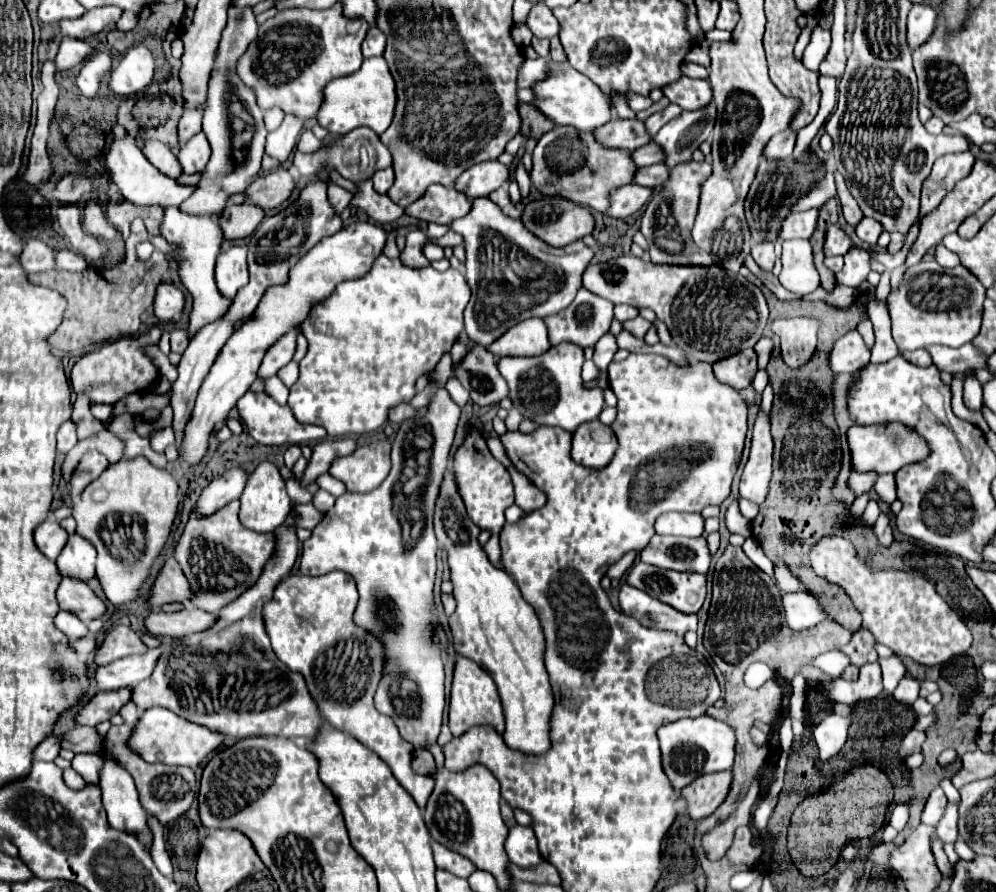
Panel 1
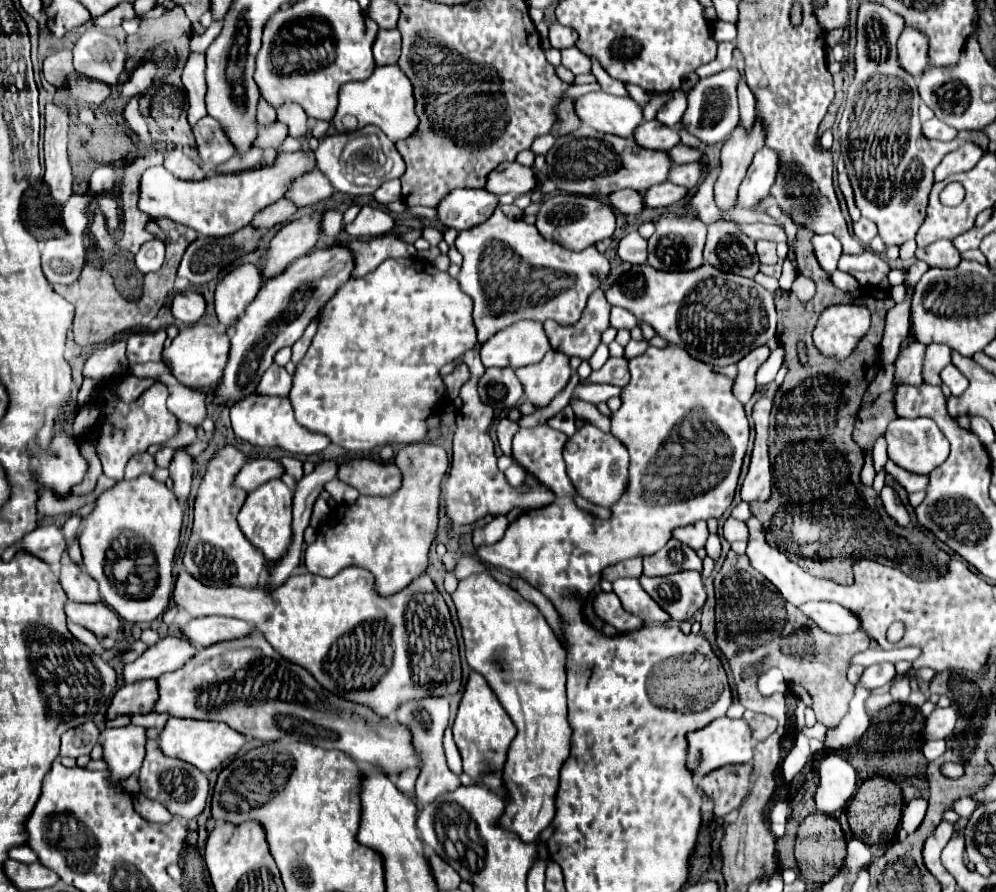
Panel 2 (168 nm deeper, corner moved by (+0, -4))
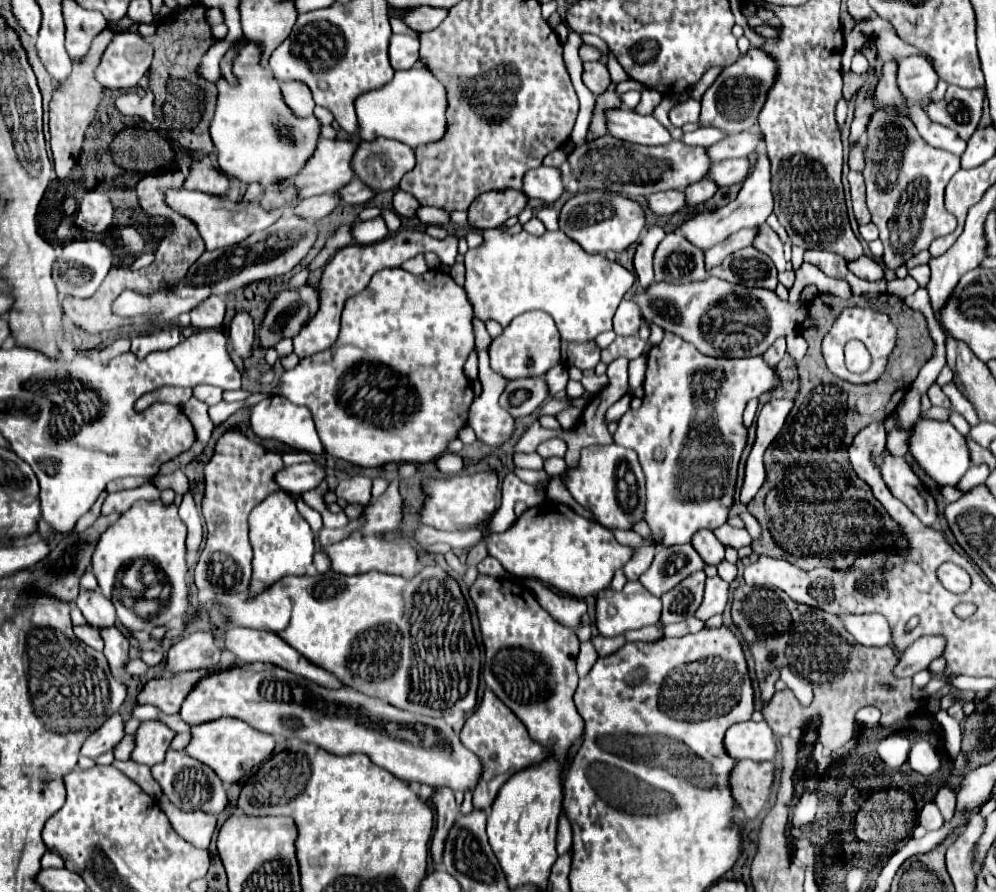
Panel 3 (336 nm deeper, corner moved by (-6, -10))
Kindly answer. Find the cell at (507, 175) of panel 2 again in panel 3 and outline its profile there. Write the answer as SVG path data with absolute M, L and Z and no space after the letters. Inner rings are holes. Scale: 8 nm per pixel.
M540 166L534 172L528 172L522 190L526 192L526 196L540 198L546 204L556 202L564 194L564 182L562 182L560 170L558 168Z

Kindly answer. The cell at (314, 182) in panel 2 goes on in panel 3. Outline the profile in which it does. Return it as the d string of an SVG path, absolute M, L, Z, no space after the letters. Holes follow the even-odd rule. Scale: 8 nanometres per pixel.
M354 178L344 190L340 190L340 196L346 204L368 204L374 200L374 190L366 184L362 184L362 180Z

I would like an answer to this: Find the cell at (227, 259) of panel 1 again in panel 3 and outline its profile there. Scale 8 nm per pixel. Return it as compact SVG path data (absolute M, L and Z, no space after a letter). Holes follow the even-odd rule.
M238 312L230 324L230 340L242 360L252 356L254 350L254 322L246 312Z

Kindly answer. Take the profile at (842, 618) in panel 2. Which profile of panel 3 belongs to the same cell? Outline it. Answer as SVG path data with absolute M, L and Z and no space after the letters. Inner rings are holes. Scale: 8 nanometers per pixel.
M860 614L860 616L840 616L846 630L864 646L888 646L892 642L892 632L882 614Z

